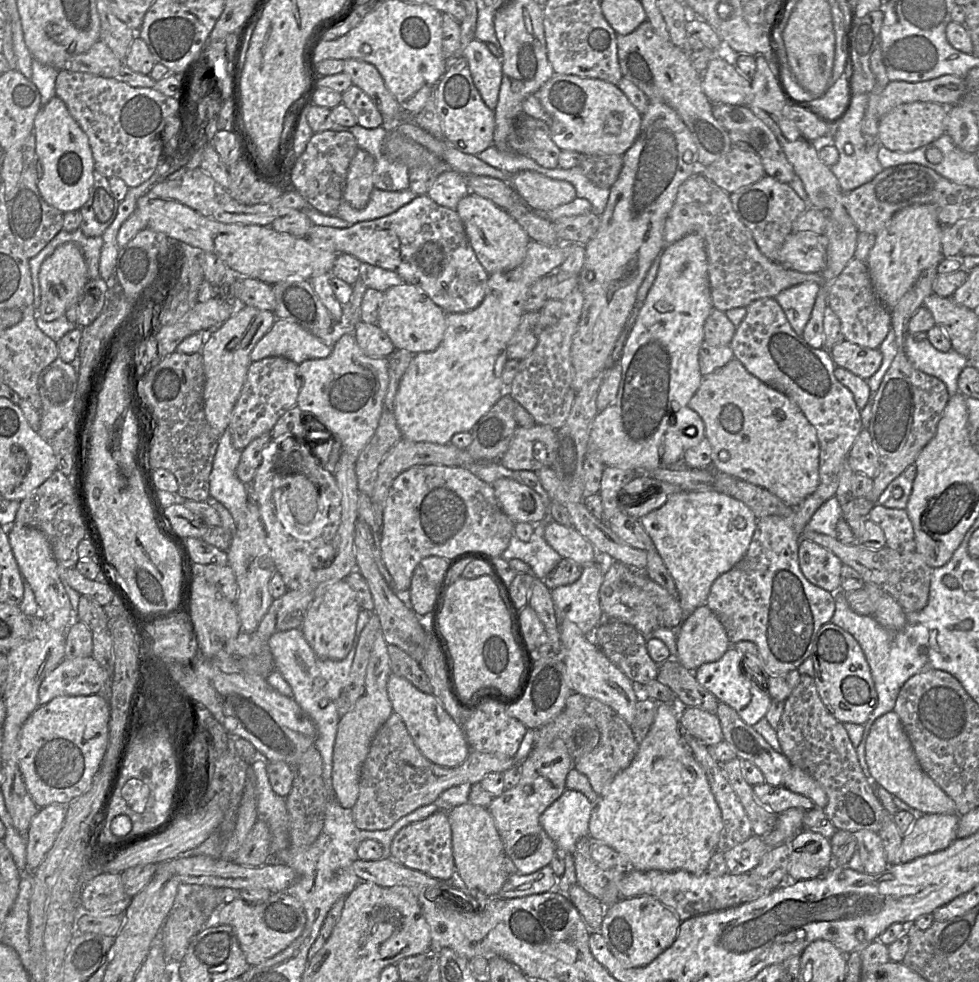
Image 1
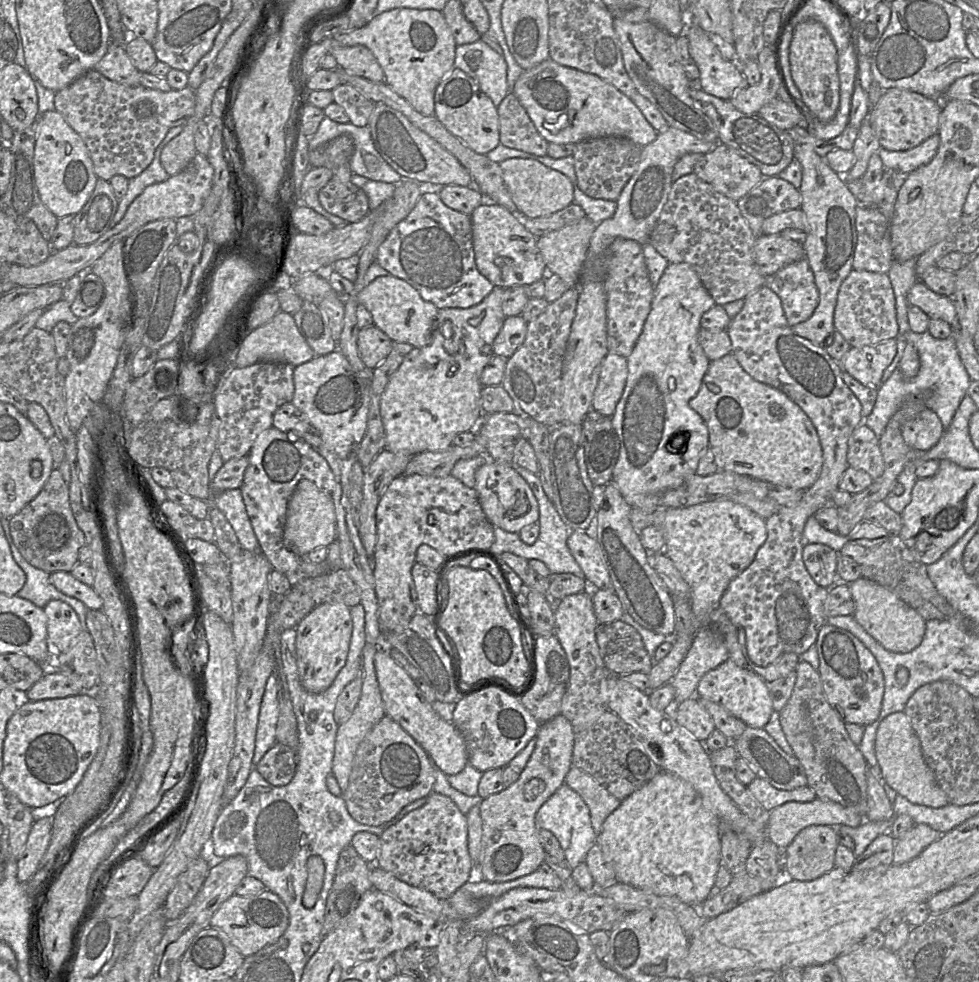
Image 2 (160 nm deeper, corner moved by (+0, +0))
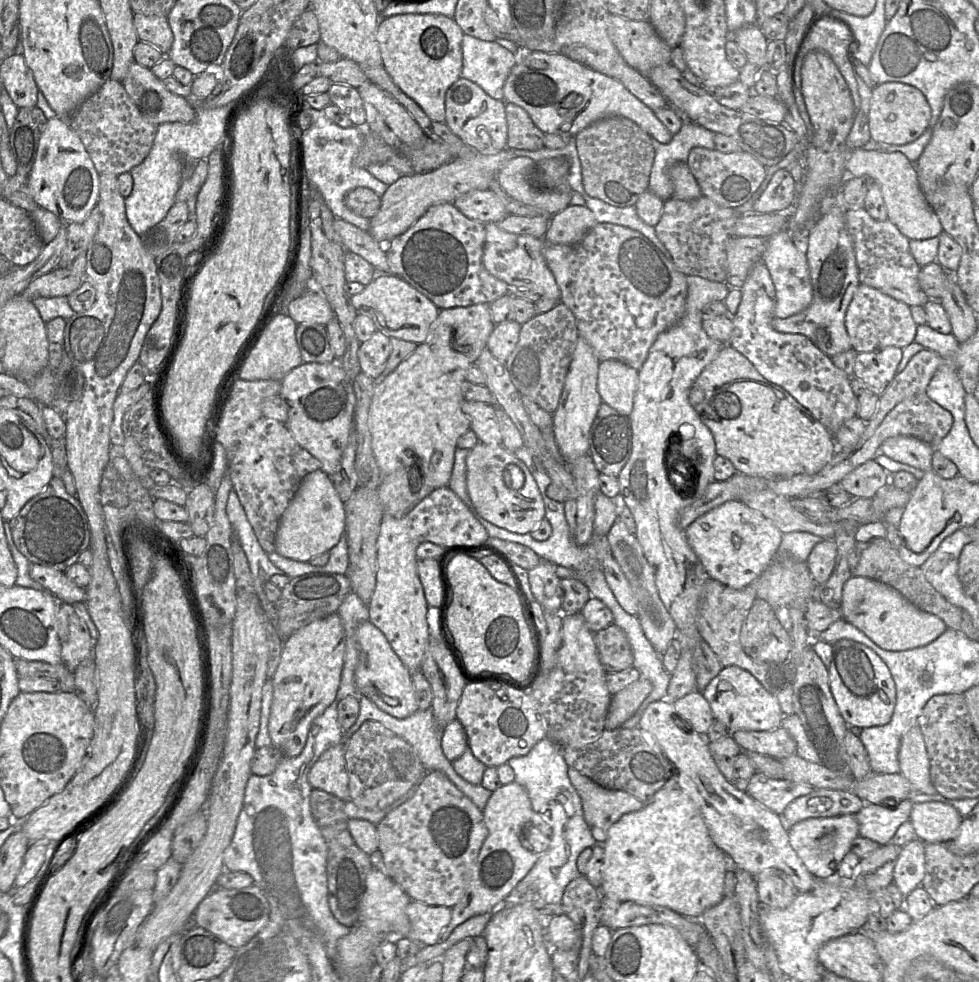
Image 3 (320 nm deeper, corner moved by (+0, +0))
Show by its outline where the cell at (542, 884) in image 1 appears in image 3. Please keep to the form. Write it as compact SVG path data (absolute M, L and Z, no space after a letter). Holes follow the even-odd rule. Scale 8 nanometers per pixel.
M544 738L535 744L527 755L511 758L507 764L514 771L515 782L526 790L533 811L540 813L551 826L552 836L548 850L538 855L534 866L506 897L503 904L526 901L559 904L565 887L582 876L576 864L579 854L597 843L584 819L581 798L568 777L569 766L564 759L563 748Z

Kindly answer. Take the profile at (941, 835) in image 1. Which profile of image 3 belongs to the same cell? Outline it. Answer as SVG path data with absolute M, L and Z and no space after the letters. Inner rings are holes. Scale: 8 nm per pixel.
M914 838L899 850L893 871L893 883L904 897L921 886L924 879L926 871L924 844L918 838Z

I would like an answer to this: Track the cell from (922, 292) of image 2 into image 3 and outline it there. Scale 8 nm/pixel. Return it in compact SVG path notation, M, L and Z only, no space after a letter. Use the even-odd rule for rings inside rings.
M865 208L848 209L846 223L853 238L860 282L878 289L884 294L910 307L924 306L930 299L919 285L918 275L922 269L910 252L909 240L889 220L873 219Z

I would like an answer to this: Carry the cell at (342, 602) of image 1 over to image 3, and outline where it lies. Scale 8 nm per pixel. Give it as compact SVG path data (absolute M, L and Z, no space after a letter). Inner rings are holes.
M337 612L294 632L283 643L280 663L272 678L273 700L268 731L273 745L289 758L302 752L311 724L334 701L345 655L345 630Z

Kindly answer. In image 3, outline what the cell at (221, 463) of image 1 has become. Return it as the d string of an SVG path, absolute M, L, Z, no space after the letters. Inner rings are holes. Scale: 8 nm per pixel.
M234 488L229 493L226 512L236 539L246 554L254 583L261 583L264 589L273 575L282 575L284 571L276 567L262 549Z

